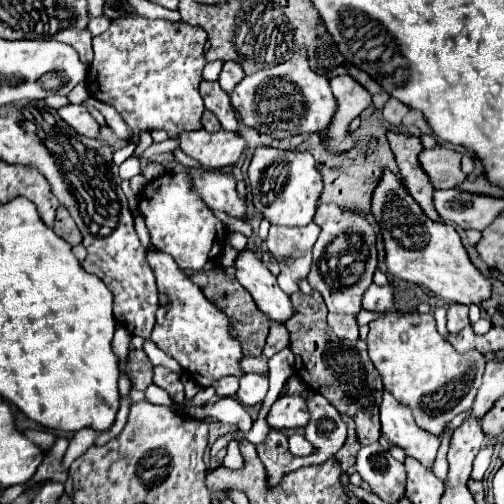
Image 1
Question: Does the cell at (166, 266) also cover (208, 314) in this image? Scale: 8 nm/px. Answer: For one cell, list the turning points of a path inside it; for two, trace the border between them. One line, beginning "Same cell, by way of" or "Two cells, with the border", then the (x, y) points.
Same cell, by way of (188, 289)

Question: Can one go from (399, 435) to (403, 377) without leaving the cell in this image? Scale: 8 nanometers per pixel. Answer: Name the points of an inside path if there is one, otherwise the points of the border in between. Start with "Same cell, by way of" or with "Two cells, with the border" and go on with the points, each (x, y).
Two cells, with the border (383, 389), (390, 391), (400, 403), (410, 408), (418, 427), (428, 431), (428, 433), (440, 436)

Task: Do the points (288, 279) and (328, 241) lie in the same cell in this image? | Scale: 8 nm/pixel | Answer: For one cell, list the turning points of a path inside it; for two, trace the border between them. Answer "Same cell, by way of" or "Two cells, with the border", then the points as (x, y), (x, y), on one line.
Two cells, with the border (307, 278), (312, 268), (313, 248), (321, 233), (320, 226), (313, 222)

